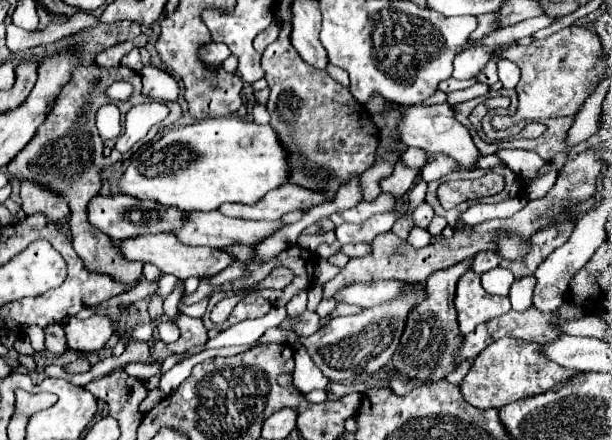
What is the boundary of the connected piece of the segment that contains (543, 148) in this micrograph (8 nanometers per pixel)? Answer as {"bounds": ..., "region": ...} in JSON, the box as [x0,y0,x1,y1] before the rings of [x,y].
{"bounds":[501,117,573,159],"region":[[[557,117],[557,119],[547,119],[547,131],[537,137],[537,139],[511,139],[511,141],[501,141],[501,147],[509,149],[529,149],[541,155],[541,159],[553,159],[561,147],[565,147],[567,131],[573,125],[573,117]]]}

